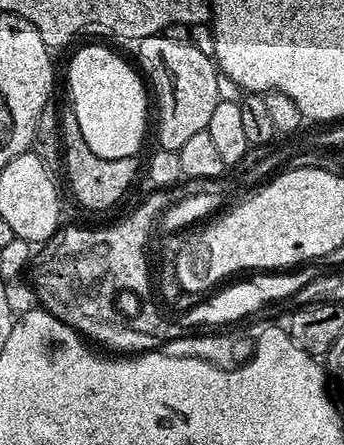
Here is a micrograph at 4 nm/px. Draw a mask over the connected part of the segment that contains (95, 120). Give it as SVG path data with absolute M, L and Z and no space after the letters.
M83 47L67 67L67 83L71 86L69 106L79 118L81 137L85 137L97 157L116 159L140 154L139 146L147 131L149 91L144 76L132 67L107 47Z

